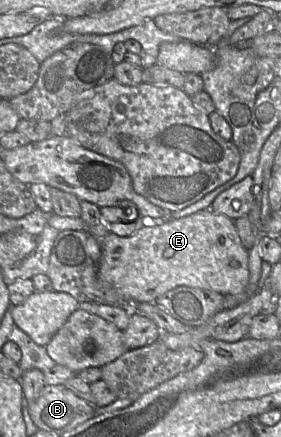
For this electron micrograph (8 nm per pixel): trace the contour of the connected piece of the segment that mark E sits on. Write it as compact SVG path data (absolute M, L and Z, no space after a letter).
M211 208L161 224L145 224L134 234L124 237L108 233L101 241L98 263L99 277L110 283L120 294L132 302L152 302L162 294L179 286L200 288L227 294L240 294L249 288L249 250L244 247L234 220L215 213Z

